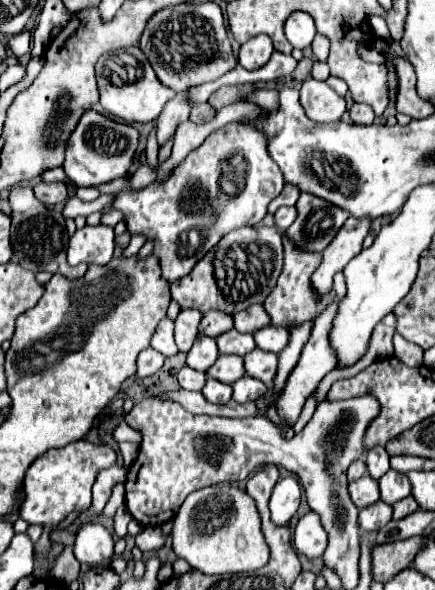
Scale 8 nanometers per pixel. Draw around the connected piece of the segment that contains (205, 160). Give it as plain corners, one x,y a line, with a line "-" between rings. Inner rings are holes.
228,123
220,129
214,129
206,141
188,153
188,157
178,163
166,179
156,179
148,187
118,191
108,207
100,213
122,211
124,223
132,235
144,235
148,241
154,241
154,253
160,257
162,277
172,283
186,277
192,267
208,253
228,231
258,225
266,207
276,199
284,189
284,175
280,167
272,161
268,153
268,135
252,125
-
226,157
244,157
246,159
246,179
244,189
236,195
226,195
220,185
222,161

